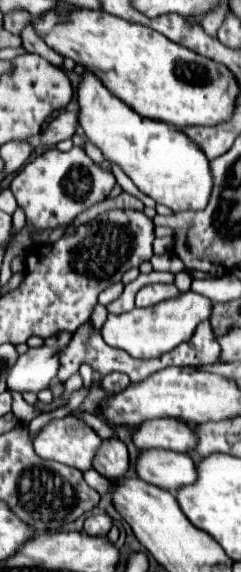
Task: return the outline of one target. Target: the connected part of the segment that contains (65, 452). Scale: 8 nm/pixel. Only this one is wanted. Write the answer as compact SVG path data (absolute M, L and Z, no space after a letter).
M73 414L51 420L33 440L39 456L73 466L81 472L93 468L93 458L99 444L101 438L95 434L95 430Z

